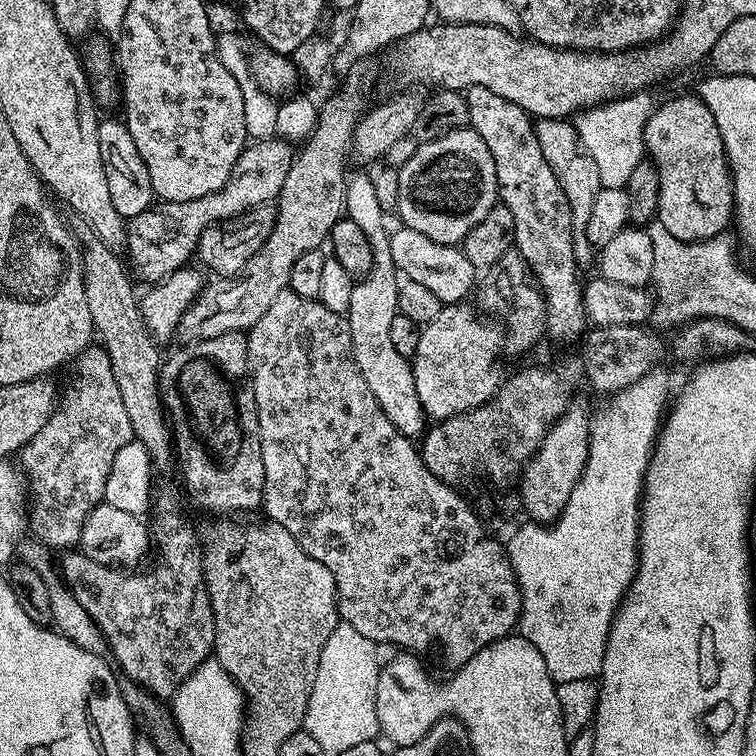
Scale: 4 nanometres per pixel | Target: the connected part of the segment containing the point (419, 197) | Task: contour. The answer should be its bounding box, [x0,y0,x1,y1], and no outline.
[394,126,498,245]

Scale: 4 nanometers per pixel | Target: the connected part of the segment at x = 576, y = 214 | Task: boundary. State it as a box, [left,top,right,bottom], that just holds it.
[534,118,600,265]

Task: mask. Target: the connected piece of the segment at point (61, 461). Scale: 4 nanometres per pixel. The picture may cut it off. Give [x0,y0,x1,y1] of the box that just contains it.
[22,346,133,550]

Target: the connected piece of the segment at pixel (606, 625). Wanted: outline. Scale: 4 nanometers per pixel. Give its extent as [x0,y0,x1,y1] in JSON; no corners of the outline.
[518,613,614,684]

